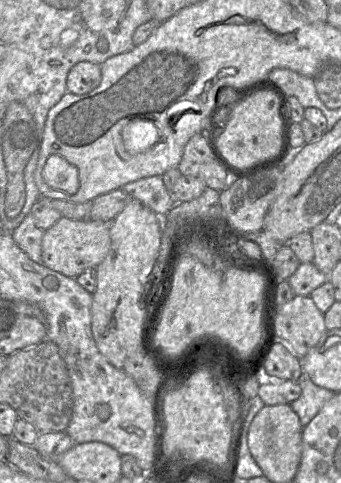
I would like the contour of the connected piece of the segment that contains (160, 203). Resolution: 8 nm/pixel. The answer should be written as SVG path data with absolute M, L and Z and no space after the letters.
M162 176L144 177L122 186L124 192L137 199L144 206L164 217L172 206L177 203L164 185Z

